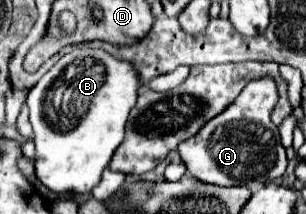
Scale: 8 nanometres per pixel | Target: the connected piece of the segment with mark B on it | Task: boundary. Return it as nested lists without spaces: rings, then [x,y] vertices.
[[[73,48],[31,88],[27,106],[31,110],[33,140],[37,146],[35,174],[37,178],[57,194],[89,194],[101,180],[101,172],[107,168],[113,152],[125,138],[125,124],[133,104],[137,102],[137,90],[141,82],[131,62],[119,60],[103,50]]]

